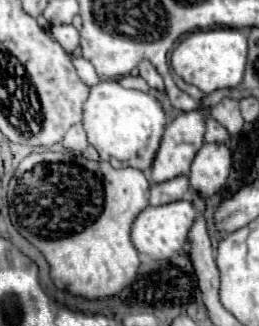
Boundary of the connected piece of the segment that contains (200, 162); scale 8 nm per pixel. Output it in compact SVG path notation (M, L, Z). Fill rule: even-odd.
M205 142L191 164L189 182L193 192L201 198L215 196L227 182L231 169L232 153L229 148L225 144Z

